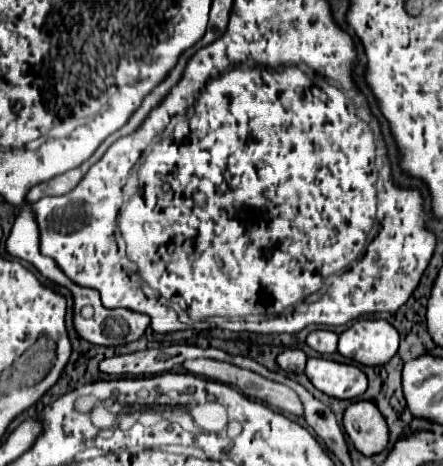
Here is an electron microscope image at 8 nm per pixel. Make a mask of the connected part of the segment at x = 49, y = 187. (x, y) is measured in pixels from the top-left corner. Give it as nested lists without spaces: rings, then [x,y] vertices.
[[[111,134],[111,136],[95,150],[95,154],[93,154],[89,160],[85,160],[77,170],[69,170],[69,172],[65,172],[65,174],[59,174],[57,178],[51,178],[51,180],[47,180],[47,182],[41,182],[39,186],[33,186],[33,188],[27,192],[25,200],[27,200],[27,202],[37,202],[37,200],[43,198],[43,196],[63,196],[63,194],[67,194],[67,192],[71,192],[71,190],[79,184],[79,180],[87,174],[87,170],[105,154],[105,150],[107,150],[115,140],[117,140],[117,136]]]

